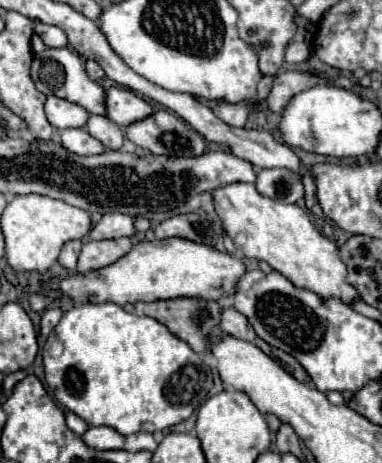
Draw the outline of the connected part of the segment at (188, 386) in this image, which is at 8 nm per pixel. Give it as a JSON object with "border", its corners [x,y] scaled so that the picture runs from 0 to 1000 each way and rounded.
{"border":[[[262,654],[262,659],[209,659],[209,663],[188,663],[183,672],[173,672],[157,689],[157,698],[141,706],[141,715],[131,719],[115,754],[110,754],[110,780],[115,780],[115,810],[120,810],[120,827],[136,840],[141,857],[188,892],[199,892],[204,901],[215,901],[230,918],[283,918],[293,927],[304,927],[319,940],[346,940],[346,935],[366,935],[366,931],[424,931],[435,922],[450,922],[461,914],[487,909],[545,857],[555,832],[560,832],[560,810],[555,797],[524,775],[518,762],[503,758],[503,749],[492,749],[492,741],[482,741],[476,732],[461,732],[461,724],[450,724],[440,715],[440,706],[429,706],[419,693],[398,689],[398,685],[366,685],[351,676],[330,676],[314,659],[304,654]]]}

